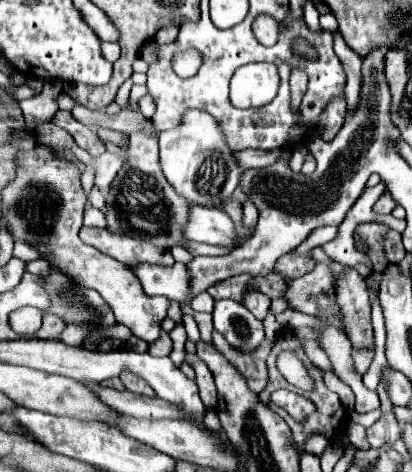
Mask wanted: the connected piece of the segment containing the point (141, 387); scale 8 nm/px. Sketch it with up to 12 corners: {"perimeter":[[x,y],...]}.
{"perimeter":[[129,369],[121,371],[123,385],[129,391],[155,397],[155,391]]}

